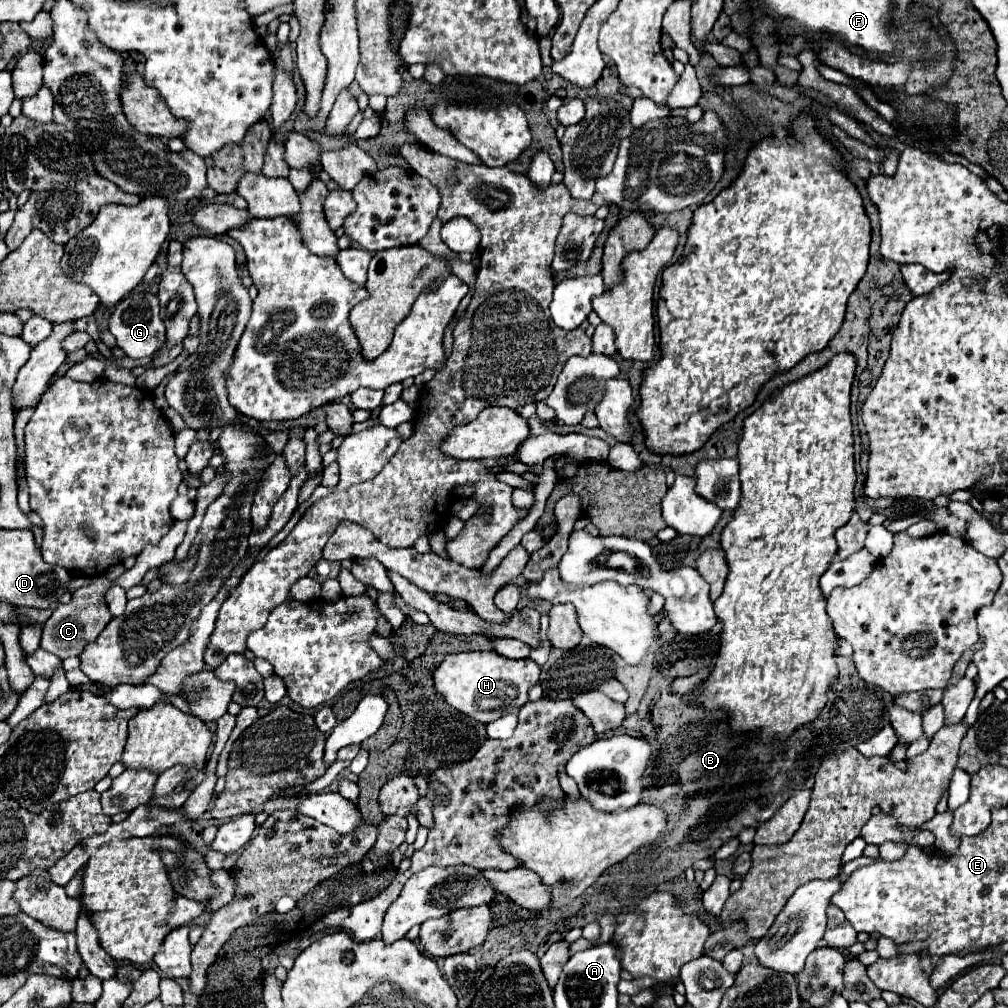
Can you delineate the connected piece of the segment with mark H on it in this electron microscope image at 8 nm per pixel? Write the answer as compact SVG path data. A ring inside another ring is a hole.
M464 652L448 654L432 674L434 688L458 712L488 724L504 714L516 714L528 702L530 686L538 684L540 668L528 658L512 662L496 652Z

